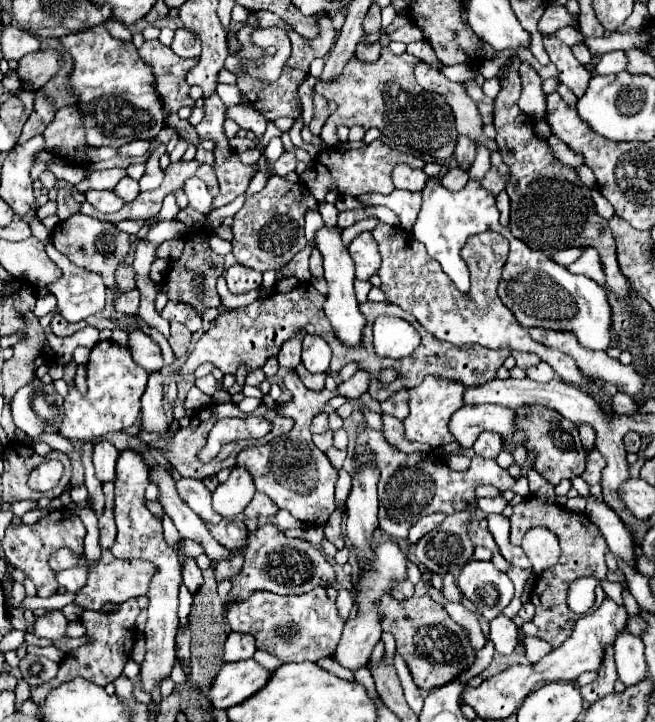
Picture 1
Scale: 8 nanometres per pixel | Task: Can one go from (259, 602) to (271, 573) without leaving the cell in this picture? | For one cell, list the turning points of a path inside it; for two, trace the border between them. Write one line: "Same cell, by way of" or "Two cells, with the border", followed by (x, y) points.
Two cells, with the border (226, 607), (236, 603), (244, 603), (245, 600), (249, 599), (249, 596), (253, 595), (253, 592), (258, 591), (278, 595), (301, 595), (306, 593)

